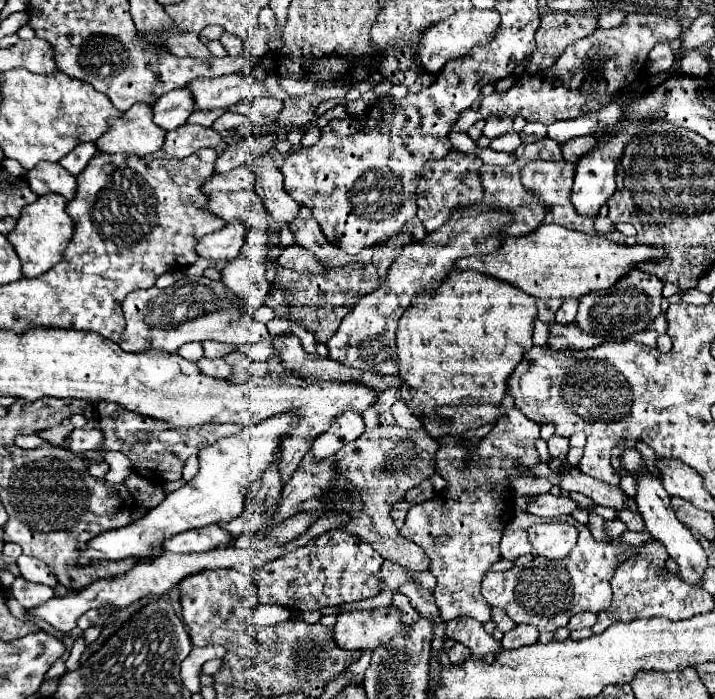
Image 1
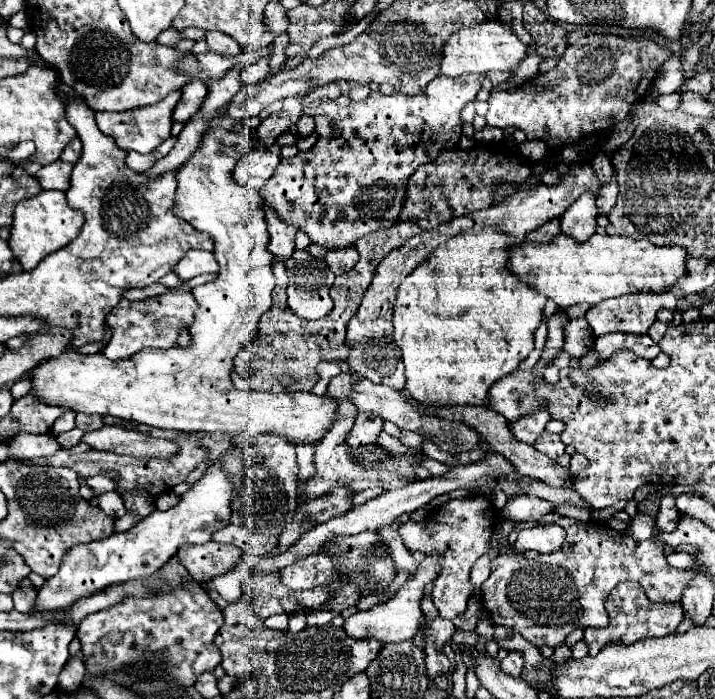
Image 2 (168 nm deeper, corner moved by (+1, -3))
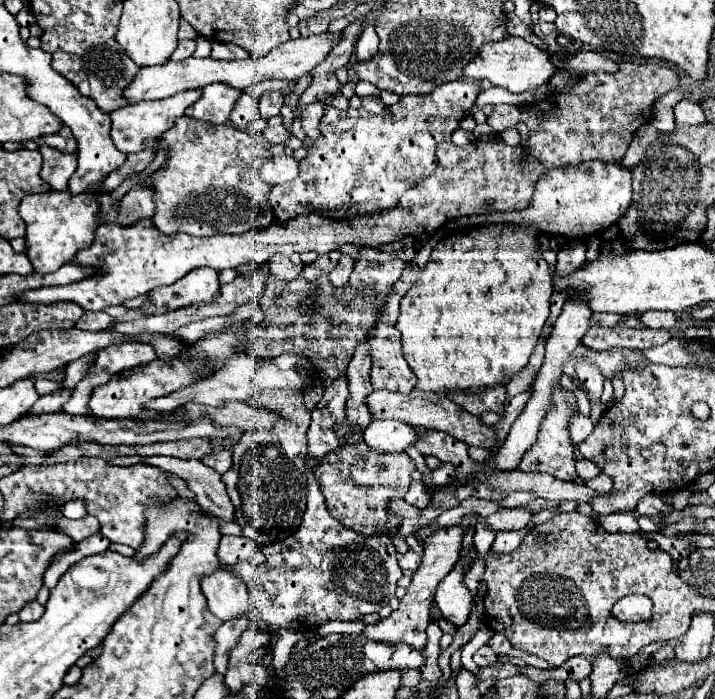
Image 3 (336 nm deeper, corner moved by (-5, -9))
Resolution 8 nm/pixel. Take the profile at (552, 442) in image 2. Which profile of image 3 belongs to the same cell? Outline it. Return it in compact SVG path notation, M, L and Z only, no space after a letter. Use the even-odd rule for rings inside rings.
M554 388L554 394L552 394L552 410L546 414L542 426L540 426L540 432L538 432L538 442L524 454L522 462L518 464L518 470L524 470L524 472L546 472L546 474L552 474L560 480L574 480L576 476L576 468L574 468L574 460L576 460L576 452L574 452L574 444L570 440L570 434L568 434L568 418L578 410L576 406L576 398L570 390L564 390L564 388Z

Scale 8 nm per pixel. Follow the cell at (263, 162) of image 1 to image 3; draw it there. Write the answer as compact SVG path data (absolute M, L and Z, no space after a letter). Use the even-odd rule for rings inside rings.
M294 256L294 258L274 258L268 268L270 268L272 276L276 276L276 278L280 278L284 282L290 282L290 280L300 276L302 266L304 266L304 262Z

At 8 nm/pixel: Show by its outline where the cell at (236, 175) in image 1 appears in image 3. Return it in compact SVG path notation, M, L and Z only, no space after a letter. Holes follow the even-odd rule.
M276 156L262 168L262 172L270 186L290 182L298 176L298 162L292 156Z

